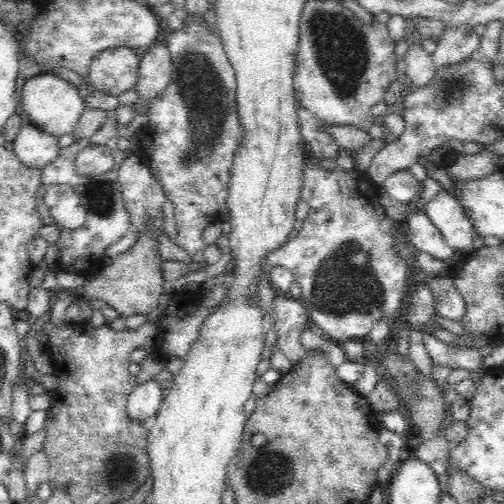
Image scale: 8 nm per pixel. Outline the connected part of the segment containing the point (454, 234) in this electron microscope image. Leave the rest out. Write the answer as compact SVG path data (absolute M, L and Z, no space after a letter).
M441 190L424 208L424 213L432 224L441 232L446 244L453 250L467 250L472 252L472 238L474 238L473 224L466 217L464 208L456 198L445 190Z

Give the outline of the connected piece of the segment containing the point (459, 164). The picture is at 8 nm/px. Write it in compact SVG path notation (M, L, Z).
M486 149L474 156L459 154L452 159L453 164L446 168L446 172L456 180L478 180L494 172L496 158L498 155Z

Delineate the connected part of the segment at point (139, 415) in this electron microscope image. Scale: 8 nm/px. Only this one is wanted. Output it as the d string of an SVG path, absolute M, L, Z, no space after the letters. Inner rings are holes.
M155 378L137 384L127 398L127 415L132 420L142 420L145 424L151 423L164 398L162 388Z

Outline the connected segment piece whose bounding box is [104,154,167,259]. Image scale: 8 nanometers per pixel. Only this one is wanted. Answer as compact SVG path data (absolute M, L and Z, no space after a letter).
M138 154L131 155L123 160L119 168L119 183L124 205L127 206L127 210L129 211L130 226L128 226L129 229L118 242L114 242L114 244L110 244L110 246L106 248L106 254L104 254L104 256L109 256L112 259L126 252L126 250L136 242L140 230L146 226L146 220L161 218L163 212L162 206L164 206L164 203L167 201L160 183L154 179L150 169L140 161Z

